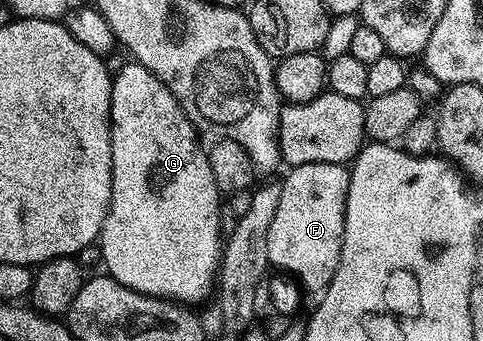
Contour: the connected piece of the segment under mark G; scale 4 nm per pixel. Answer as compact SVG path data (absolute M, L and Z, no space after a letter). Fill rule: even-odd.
M128 61L128 66L123 66L114 75L111 83L111 203L107 209L107 215L103 221L103 228L99 231L97 246L103 249L103 262L107 265L106 273L116 278L121 284L133 288L137 292L147 294L151 298L165 298L174 300L180 304L192 304L191 302L203 302L207 297L212 297L217 286L217 275L223 256L225 237L220 226L221 195L217 184L213 180L213 168L209 168L209 160L204 143L199 143L194 124L187 118L187 113L181 108L181 104L173 96L169 88L153 72L149 72L138 62Z

